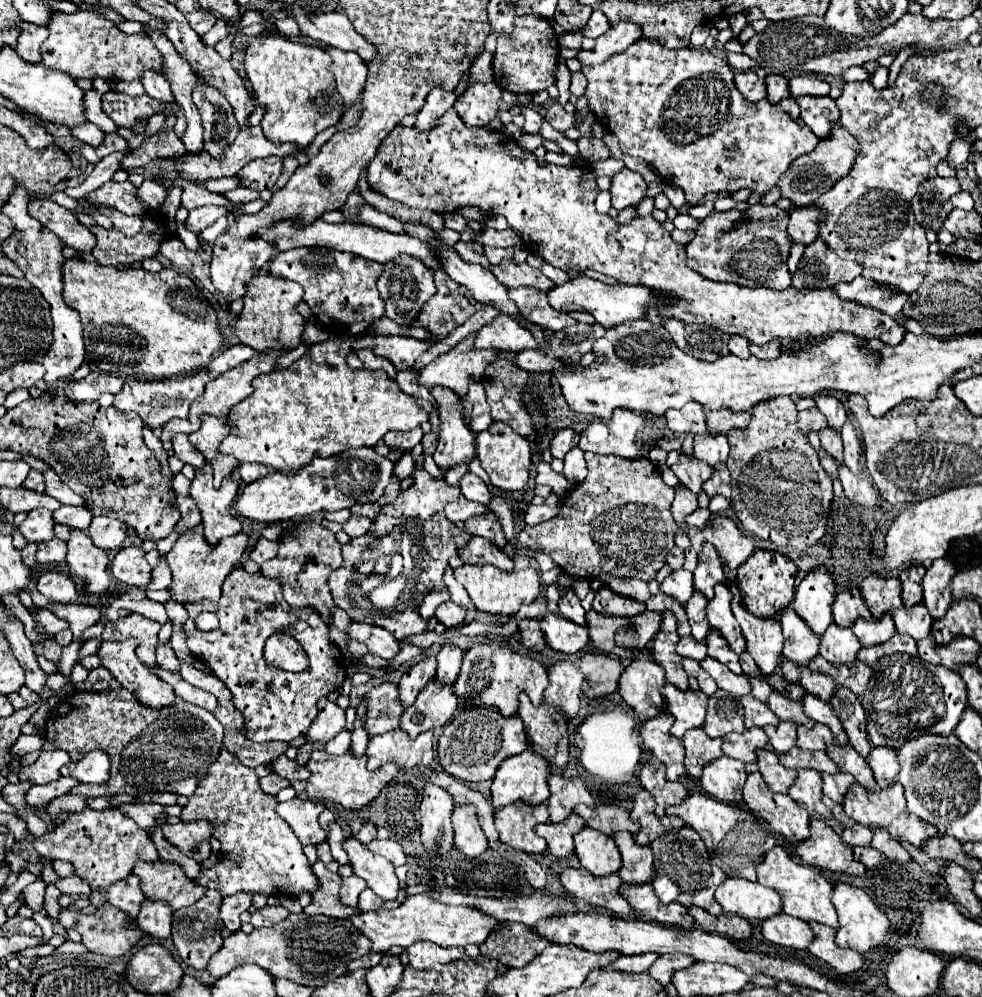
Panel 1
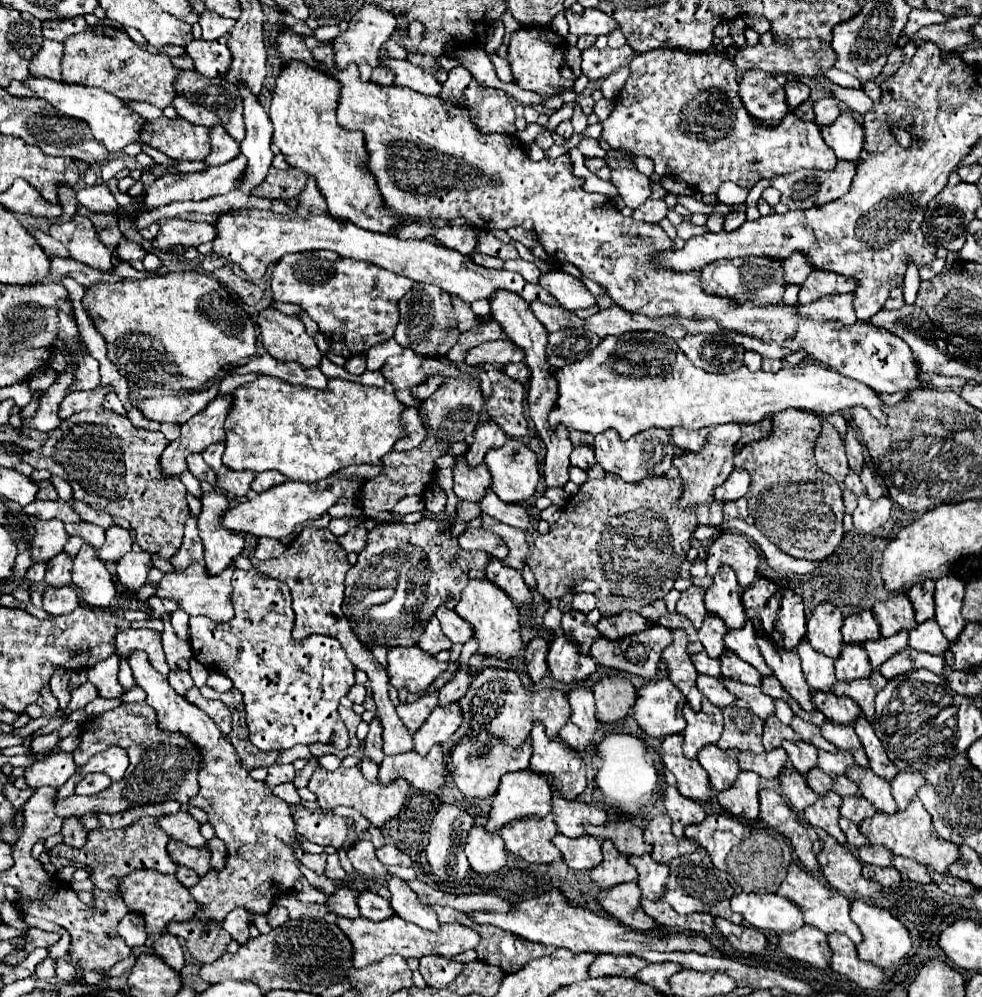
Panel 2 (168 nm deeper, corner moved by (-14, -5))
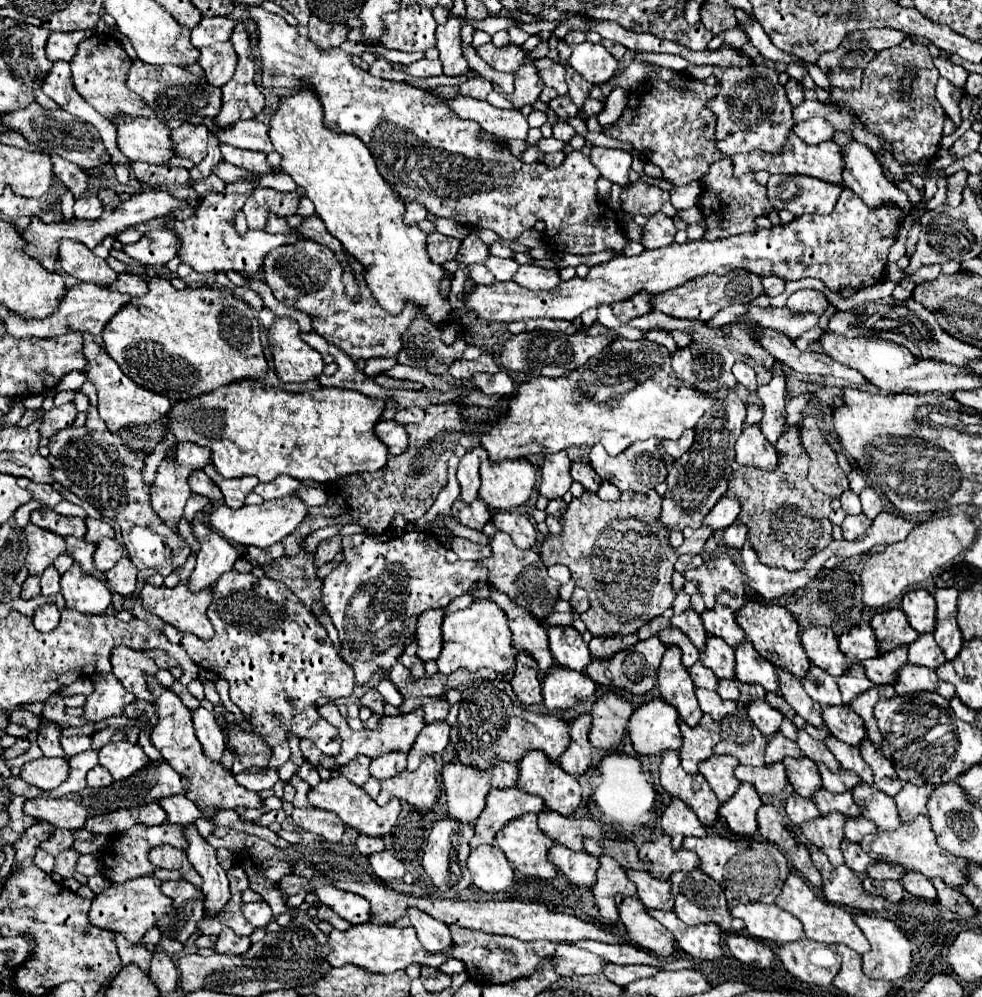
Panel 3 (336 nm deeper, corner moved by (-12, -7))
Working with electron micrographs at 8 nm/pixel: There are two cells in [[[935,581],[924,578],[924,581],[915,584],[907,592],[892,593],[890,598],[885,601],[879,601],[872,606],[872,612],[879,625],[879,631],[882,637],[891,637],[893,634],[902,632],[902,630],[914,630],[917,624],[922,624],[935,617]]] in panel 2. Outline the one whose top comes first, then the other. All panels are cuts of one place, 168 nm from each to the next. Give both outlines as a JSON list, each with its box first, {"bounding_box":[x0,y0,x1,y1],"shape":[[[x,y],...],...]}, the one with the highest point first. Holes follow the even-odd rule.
[{"bounding_box":[907,578,935,624],"shape":[[[924,578],[924,581],[915,584],[907,591],[909,600],[915,612],[915,622],[922,624],[935,617],[935,581]]]},{"bounding_box":[872,591,917,637],"shape":[[[906,591],[892,593],[888,600],[875,603],[872,612],[882,637],[891,637],[902,630],[910,631],[917,627],[915,612]]]}]

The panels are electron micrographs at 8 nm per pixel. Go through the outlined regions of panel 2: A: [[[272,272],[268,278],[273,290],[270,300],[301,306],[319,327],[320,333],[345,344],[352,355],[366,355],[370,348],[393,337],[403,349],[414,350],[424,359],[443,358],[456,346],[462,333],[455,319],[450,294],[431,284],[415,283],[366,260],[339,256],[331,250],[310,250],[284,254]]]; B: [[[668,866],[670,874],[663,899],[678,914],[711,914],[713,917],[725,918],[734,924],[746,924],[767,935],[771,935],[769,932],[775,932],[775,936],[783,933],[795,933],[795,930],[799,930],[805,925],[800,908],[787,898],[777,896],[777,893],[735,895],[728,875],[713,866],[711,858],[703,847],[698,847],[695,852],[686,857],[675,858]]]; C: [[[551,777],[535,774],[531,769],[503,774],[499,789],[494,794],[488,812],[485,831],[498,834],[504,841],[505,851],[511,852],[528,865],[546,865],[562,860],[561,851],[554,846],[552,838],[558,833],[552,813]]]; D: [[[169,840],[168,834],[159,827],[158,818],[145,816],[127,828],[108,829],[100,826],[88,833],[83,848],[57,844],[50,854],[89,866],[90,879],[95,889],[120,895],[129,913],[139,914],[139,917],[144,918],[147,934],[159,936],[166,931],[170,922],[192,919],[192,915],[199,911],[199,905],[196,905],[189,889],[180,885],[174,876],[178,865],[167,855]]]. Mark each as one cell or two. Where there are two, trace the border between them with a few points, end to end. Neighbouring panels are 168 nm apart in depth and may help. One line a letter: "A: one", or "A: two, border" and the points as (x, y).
A: two, border (415, 283), (397, 303), (399, 318), (392, 336)
B: two, border (734, 894), (729, 900), (730, 909), (736, 912), (743, 919), (744, 923)
C: two, border (551, 813), (549, 812), (539, 818), (522, 817), (513, 819), (505, 824), (497, 833)
D: two, border (173, 875), (161, 873), (150, 868), (134, 869), (119, 880), (117, 891), (120, 894)

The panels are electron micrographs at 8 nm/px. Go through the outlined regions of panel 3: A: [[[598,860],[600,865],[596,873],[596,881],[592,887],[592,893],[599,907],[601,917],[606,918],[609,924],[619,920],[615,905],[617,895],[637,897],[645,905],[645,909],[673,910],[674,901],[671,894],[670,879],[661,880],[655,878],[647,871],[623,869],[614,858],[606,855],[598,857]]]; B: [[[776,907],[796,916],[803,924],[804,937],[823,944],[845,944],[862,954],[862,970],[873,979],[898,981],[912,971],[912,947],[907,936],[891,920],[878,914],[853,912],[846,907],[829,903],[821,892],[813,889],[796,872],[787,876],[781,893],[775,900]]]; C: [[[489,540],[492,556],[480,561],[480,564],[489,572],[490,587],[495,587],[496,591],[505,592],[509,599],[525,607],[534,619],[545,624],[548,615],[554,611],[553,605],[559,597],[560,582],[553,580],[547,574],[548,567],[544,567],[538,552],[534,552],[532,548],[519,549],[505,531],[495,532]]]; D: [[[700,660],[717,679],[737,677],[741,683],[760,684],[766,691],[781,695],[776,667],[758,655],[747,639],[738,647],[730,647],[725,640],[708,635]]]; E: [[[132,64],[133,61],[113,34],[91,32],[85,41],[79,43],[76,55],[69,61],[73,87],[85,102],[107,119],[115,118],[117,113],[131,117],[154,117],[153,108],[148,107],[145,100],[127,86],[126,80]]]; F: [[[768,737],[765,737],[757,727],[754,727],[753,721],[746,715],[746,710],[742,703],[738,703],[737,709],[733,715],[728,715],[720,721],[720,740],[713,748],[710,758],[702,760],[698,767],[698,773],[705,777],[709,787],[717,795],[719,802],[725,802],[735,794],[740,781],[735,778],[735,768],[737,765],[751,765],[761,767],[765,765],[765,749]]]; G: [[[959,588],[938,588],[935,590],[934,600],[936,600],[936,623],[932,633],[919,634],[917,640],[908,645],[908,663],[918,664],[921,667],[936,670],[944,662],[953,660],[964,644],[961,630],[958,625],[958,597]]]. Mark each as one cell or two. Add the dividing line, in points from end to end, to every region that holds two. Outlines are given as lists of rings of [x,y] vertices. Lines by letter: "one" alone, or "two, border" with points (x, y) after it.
A: two, border (626, 869), (625, 874), (635, 884), (636, 896)
B: two, border (853, 912), (852, 920), (869, 944), (869, 948), (863, 955)
C: one
D: two, border (734, 647), (734, 662), (736, 676)
E: one
F: two, border (714, 753), (730, 754), (739, 762)
G: two, border (932, 632), (934, 641), (941, 649), (946, 660)

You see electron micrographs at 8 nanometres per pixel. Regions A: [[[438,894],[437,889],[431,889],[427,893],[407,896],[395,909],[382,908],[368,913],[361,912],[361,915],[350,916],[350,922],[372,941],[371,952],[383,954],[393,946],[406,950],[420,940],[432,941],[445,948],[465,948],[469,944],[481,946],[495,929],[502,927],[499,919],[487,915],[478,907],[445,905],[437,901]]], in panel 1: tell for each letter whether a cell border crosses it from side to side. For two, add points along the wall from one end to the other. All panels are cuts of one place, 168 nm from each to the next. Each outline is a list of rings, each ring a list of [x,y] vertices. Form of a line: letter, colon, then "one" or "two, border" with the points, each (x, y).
A: one

